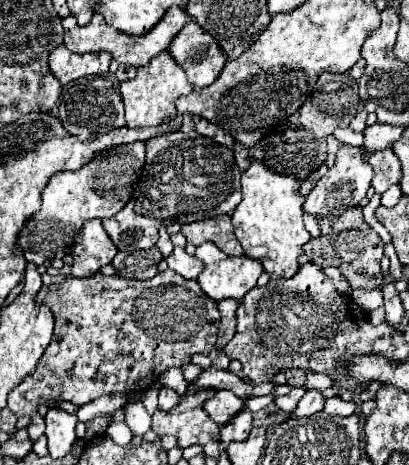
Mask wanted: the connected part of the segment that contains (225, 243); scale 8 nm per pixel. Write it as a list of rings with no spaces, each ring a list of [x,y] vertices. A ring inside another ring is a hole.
[[[218,215],[202,221],[194,221],[188,225],[182,225],[182,235],[188,243],[194,243],[196,247],[200,243],[216,243],[224,253],[228,255],[242,255],[244,249],[238,243],[238,239],[232,233],[230,215]]]

